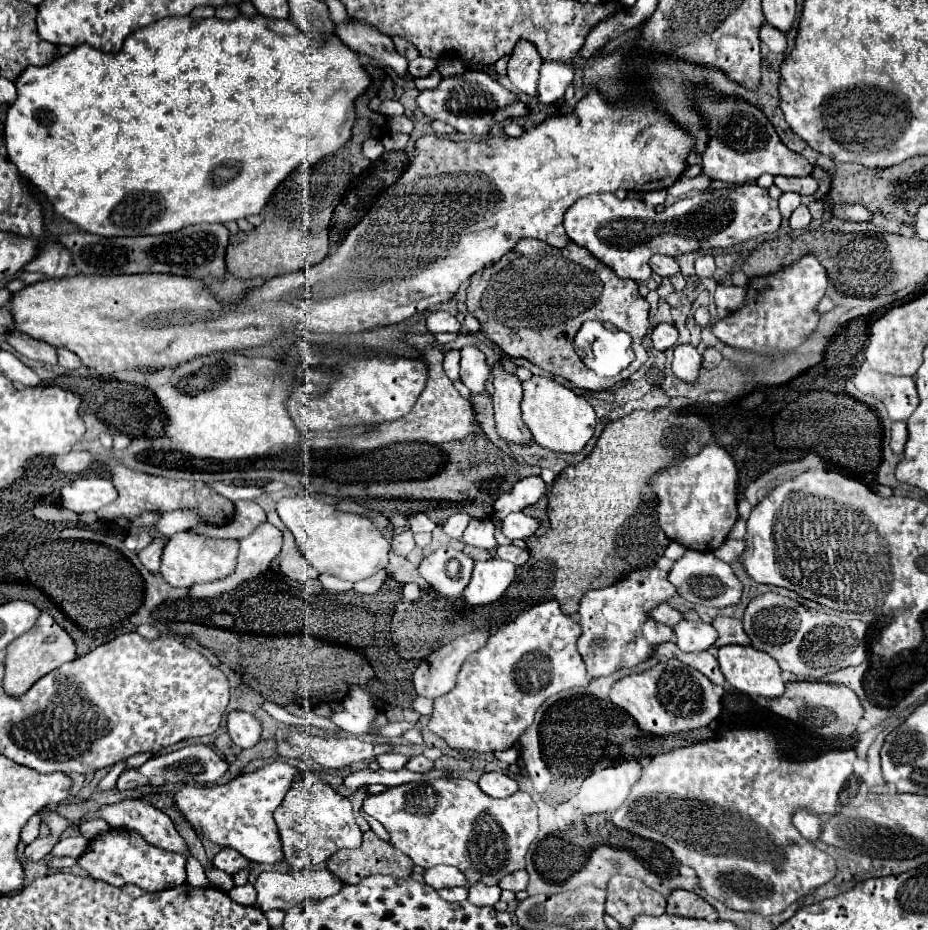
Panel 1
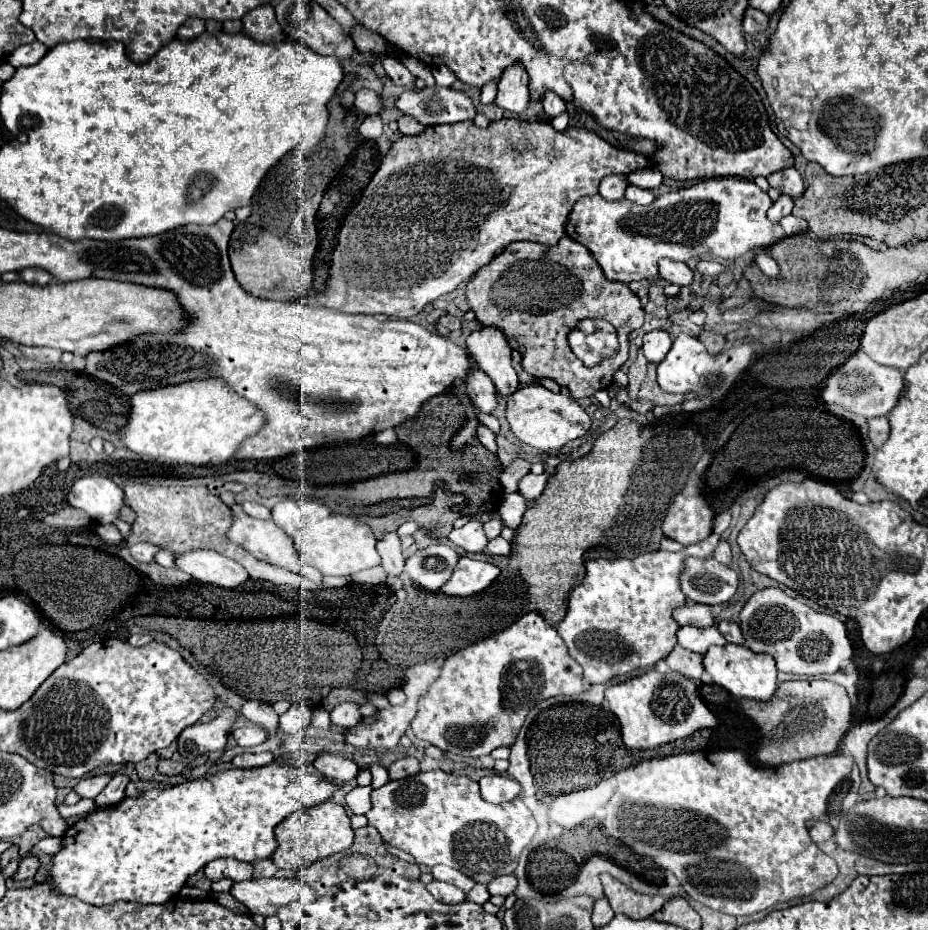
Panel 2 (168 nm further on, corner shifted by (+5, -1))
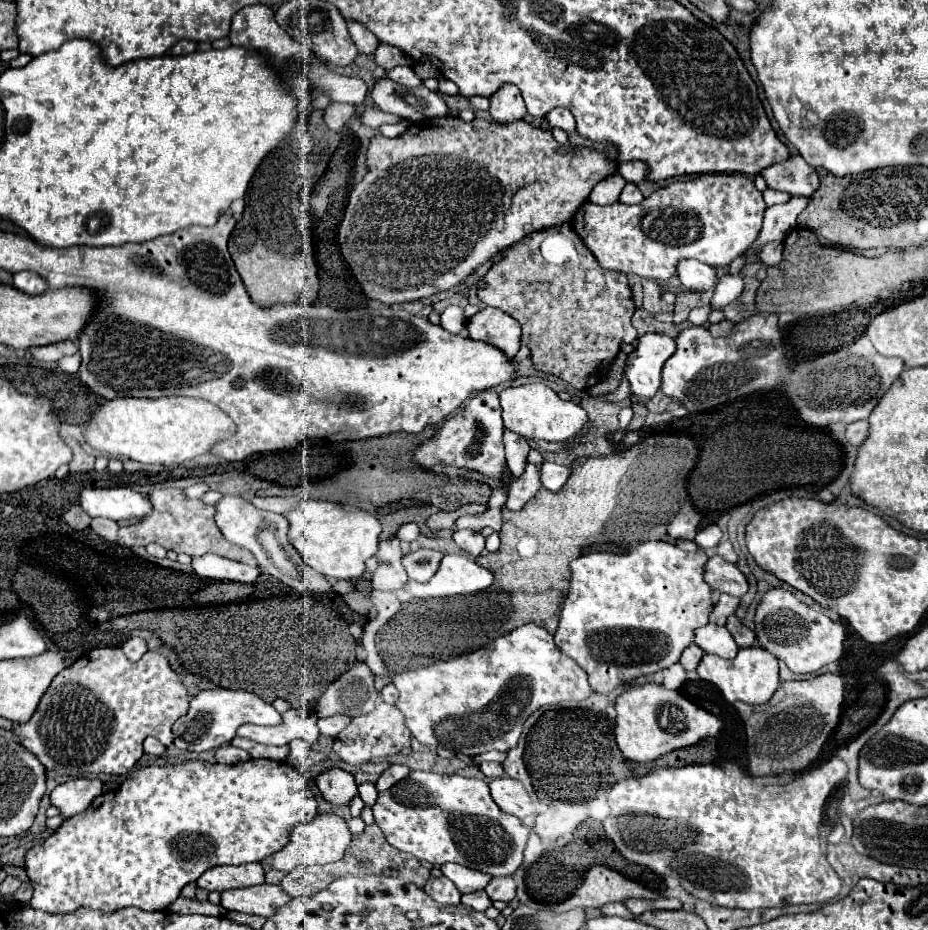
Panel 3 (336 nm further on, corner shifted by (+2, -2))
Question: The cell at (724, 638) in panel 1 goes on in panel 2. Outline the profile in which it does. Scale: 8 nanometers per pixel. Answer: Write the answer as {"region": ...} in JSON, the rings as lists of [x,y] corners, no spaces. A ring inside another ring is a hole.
{"region":[[[720,621],[716,627],[720,629],[720,633],[724,635],[724,639],[726,639],[728,643],[744,643],[744,637],[742,637],[742,631],[740,631],[740,625],[738,625],[738,623]]]}

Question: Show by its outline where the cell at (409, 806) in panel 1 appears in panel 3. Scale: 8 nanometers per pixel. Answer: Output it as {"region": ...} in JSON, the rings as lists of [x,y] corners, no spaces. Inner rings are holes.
{"region":[[[415,770],[393,788],[379,794],[373,816],[377,826],[383,830],[387,842],[397,850],[413,854],[417,860],[425,860],[433,866],[455,862],[479,872],[487,872],[491,876],[511,876],[523,862],[523,850],[529,838],[529,830],[521,824],[521,820],[517,816],[501,812],[501,808],[493,802],[489,786],[483,780],[457,774],[447,776]]]}

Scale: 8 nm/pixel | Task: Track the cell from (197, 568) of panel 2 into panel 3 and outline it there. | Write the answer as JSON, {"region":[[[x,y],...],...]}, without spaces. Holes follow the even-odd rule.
{"region":[[[203,554],[199,558],[193,558],[191,562],[193,570],[201,578],[209,580],[221,580],[221,582],[243,582],[243,584],[253,584],[257,576],[261,574],[259,568],[241,564],[223,556],[215,554]]]}

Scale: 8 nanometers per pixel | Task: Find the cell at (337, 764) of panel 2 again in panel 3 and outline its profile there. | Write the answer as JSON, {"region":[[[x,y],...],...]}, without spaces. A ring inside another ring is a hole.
{"region":[[[339,768],[327,770],[315,778],[315,784],[321,796],[331,802],[333,806],[349,806],[351,800],[357,796],[355,778]]]}

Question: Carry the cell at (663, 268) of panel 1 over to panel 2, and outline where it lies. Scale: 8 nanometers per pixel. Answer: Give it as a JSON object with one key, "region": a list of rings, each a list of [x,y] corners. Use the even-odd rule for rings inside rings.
{"region":[[[660,259],[658,271],[660,271],[660,277],[668,283],[690,285],[690,281],[692,281],[692,271],[684,263],[678,263],[678,261],[672,261],[672,259]]]}

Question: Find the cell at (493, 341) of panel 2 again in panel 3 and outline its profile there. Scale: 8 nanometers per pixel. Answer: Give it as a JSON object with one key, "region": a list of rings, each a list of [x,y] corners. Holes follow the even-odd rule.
{"region":[[[485,306],[475,316],[471,316],[467,330],[469,338],[491,342],[511,358],[517,354],[521,346],[519,322],[507,312],[493,306]]]}

